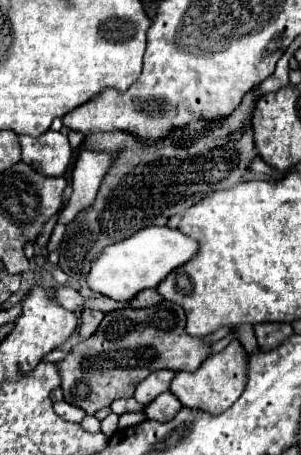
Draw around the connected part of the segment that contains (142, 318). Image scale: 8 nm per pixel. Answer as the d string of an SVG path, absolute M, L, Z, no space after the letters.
M166 301L146 309L126 307L118 313L104 315L98 331L78 343L72 353L58 363L64 401L94 415L98 409L110 407L118 397L132 397L136 385L144 381L152 369L196 371L208 355L210 345L186 335L184 311L180 307L168 305Z

